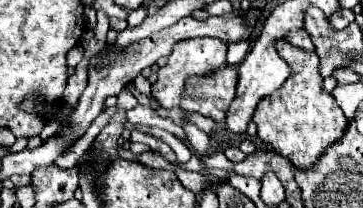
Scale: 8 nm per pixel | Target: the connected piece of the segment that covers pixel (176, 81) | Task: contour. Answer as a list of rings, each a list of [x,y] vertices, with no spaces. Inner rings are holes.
[[[191,38],[191,40],[183,40],[179,44],[175,44],[167,64],[163,68],[159,68],[157,80],[151,84],[151,96],[163,108],[179,106],[187,78],[191,78],[191,76],[205,76],[205,74],[211,76],[211,74],[219,72],[223,66],[227,66],[225,56],[227,56],[227,44],[217,40],[217,38]]]

